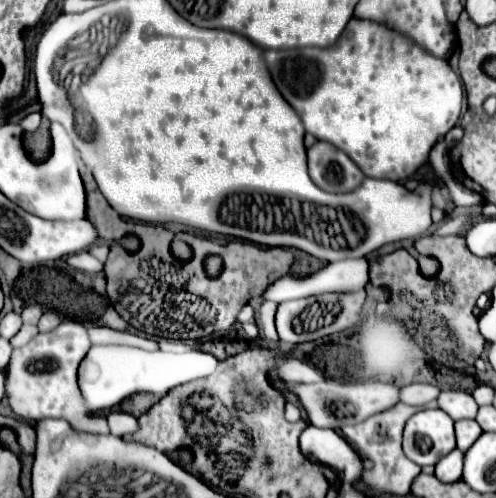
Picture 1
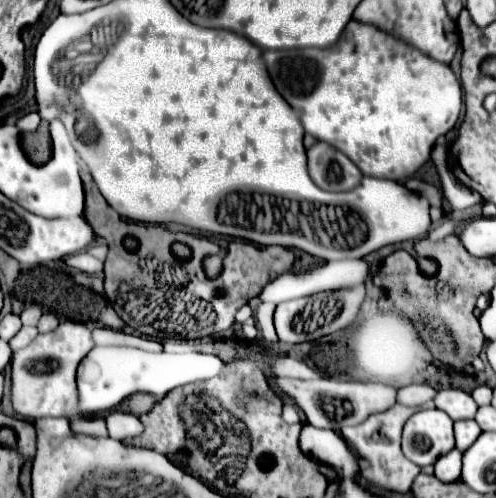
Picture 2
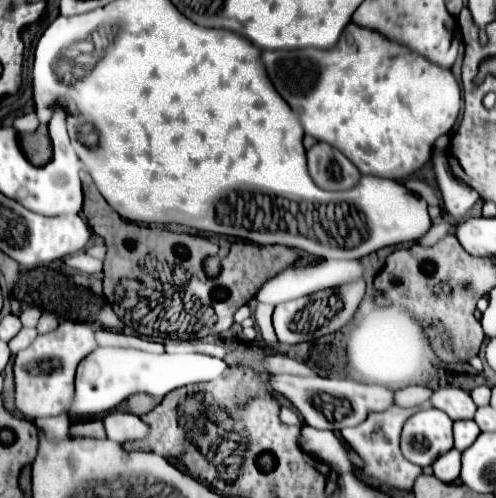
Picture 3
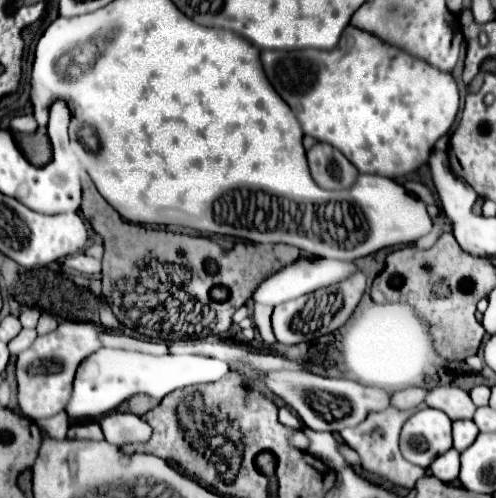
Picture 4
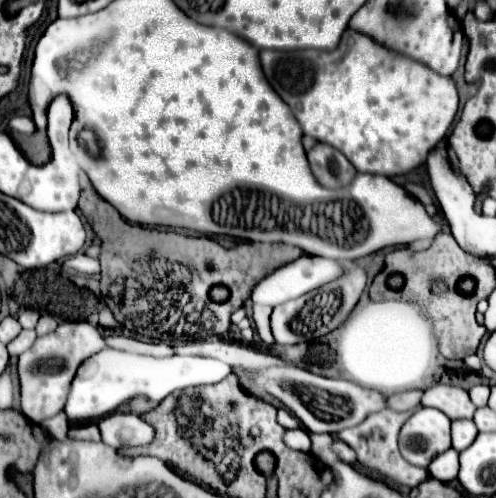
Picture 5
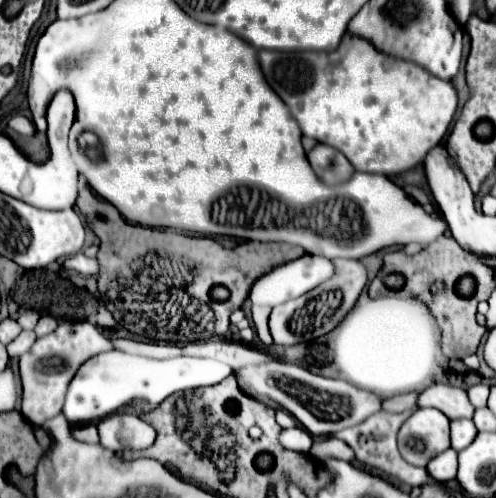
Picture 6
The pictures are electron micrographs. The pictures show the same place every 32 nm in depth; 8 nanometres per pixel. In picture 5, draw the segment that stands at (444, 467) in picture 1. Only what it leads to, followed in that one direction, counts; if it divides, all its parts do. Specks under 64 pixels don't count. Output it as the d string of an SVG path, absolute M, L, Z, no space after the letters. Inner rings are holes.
M454 448L442 452L440 456L436 456L430 466L428 472L432 478L440 480L440 482L450 482L456 478L458 474L458 452Z

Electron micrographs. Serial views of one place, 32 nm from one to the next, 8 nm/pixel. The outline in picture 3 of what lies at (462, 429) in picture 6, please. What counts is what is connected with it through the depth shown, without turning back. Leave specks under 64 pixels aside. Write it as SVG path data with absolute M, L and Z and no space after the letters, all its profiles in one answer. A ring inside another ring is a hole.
M458 420L454 422L454 448L464 452L478 438L480 428L474 420Z

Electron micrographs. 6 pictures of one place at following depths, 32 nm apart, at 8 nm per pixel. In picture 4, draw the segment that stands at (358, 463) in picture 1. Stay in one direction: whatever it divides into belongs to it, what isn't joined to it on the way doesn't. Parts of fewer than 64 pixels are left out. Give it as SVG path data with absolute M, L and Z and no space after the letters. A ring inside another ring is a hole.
M304 428L304 434L310 440L310 446L306 452L310 452L316 458L322 458L322 462L330 468L340 468L346 466L346 460L338 452L338 442L330 432L312 432L310 428Z

